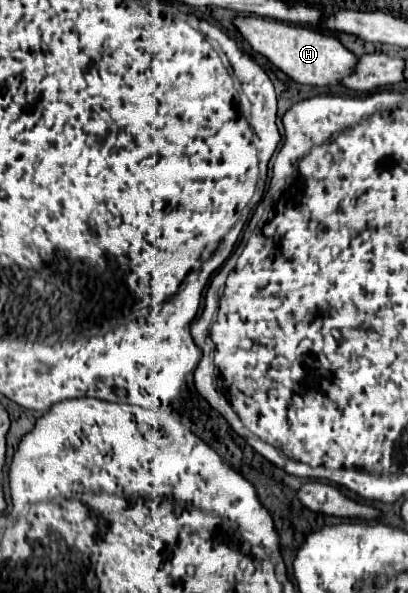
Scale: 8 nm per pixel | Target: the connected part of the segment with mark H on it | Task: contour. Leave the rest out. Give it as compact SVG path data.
M235 17L233 25L255 53L267 57L287 77L291 77L301 85L325 87L325 85L341 83L351 69L355 71L357 57L347 47L343 47L335 35L327 31L319 31L303 25L287 25L283 21L273 21L263 17Z

